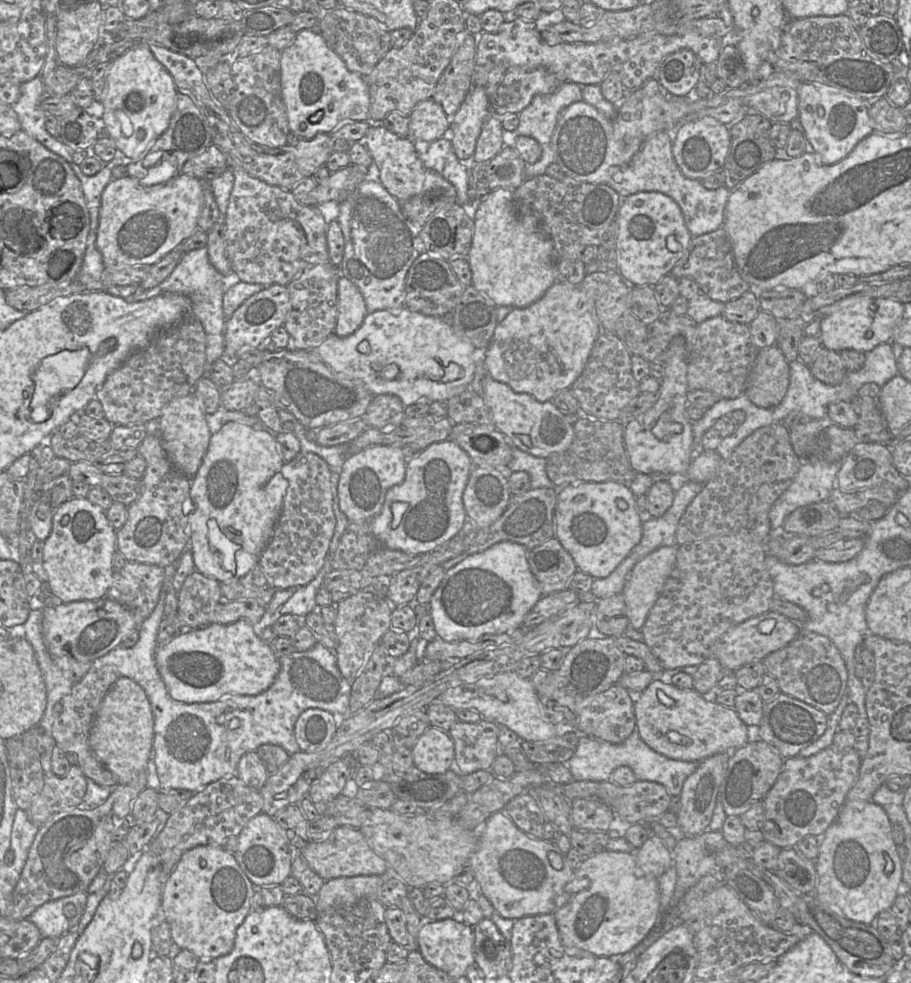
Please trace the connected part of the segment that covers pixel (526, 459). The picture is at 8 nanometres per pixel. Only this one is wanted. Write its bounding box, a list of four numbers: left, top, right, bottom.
[507,447,553,489]

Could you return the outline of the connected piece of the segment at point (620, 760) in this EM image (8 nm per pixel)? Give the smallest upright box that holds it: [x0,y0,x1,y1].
[563,729,700,790]

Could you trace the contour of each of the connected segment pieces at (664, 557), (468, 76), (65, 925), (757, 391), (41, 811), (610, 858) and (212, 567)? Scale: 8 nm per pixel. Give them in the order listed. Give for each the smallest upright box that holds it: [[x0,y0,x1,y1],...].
[[624,546,678,630],[432,31,476,117],[27,891,89,939],[746,345,789,408],[26,764,87,827],[554,850,661,957],[187,422,288,583]]

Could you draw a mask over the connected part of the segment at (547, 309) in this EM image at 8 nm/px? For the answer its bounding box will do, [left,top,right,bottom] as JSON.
[485,282,602,402]

